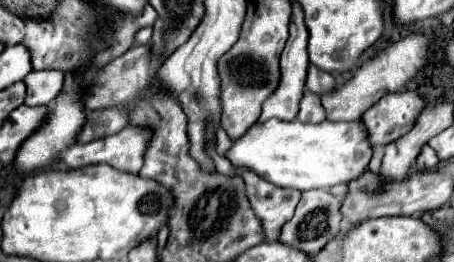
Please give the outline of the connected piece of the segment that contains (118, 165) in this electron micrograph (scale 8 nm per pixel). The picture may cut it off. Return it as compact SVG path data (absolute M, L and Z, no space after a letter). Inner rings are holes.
M128 125L122 131L108 135L104 139L94 139L84 145L72 145L70 149L64 149L62 157L58 159L64 161L70 169L92 163L106 163L118 171L138 173L144 163L148 139L148 131L140 131Z

